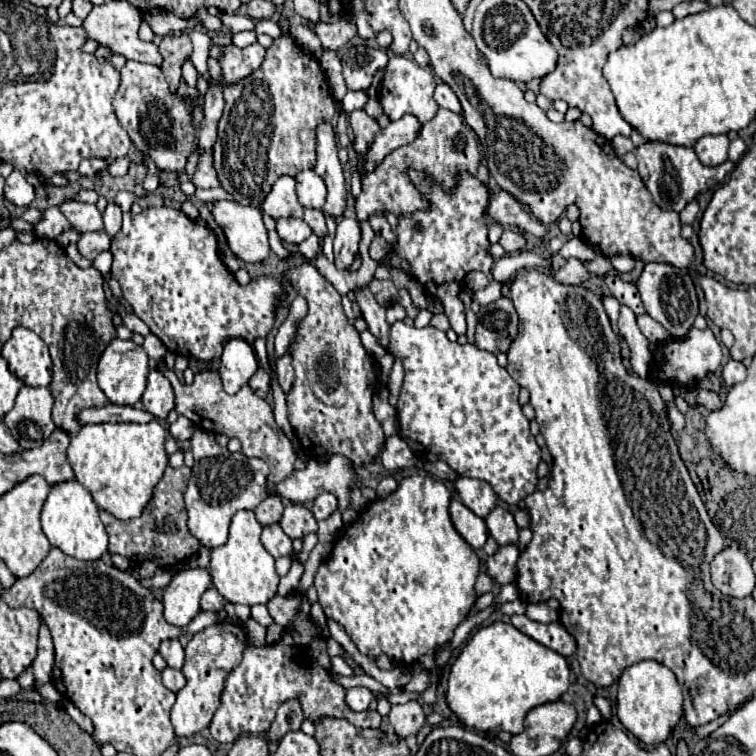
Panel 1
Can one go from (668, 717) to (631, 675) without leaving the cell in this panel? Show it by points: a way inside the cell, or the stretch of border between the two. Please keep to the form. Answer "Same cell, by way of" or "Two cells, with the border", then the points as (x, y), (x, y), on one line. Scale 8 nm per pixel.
Same cell, by way of (647, 695)

